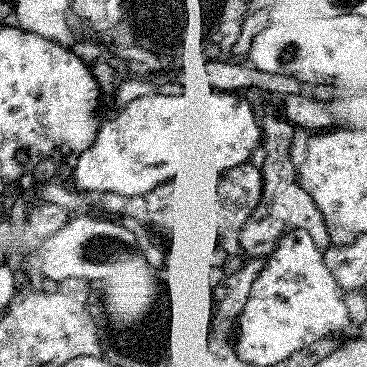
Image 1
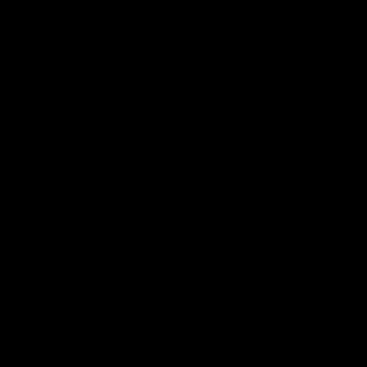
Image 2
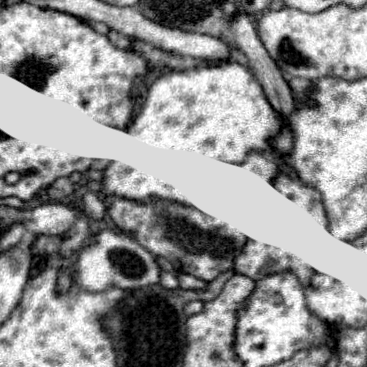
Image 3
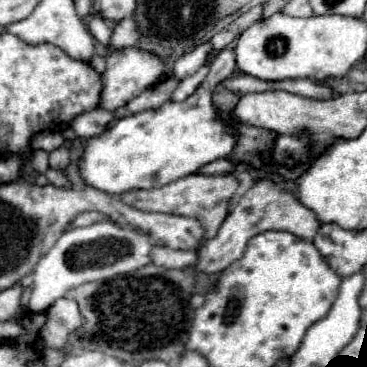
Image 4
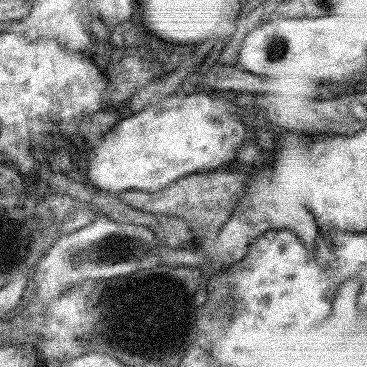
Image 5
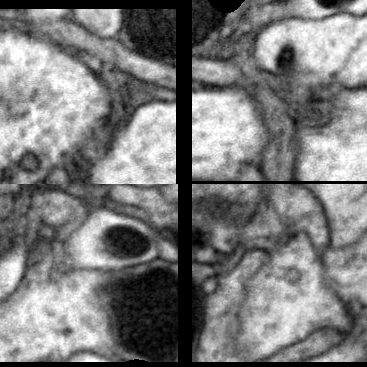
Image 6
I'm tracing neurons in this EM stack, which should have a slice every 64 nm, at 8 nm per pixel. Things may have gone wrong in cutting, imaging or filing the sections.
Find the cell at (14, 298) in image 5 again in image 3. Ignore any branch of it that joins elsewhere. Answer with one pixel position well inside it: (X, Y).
(4, 289)

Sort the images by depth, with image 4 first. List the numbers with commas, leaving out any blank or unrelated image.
4, 5, 1, 6, 3

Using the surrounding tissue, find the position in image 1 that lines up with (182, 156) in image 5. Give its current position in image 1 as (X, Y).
(161, 158)

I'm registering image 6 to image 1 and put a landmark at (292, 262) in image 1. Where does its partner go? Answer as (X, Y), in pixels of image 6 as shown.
(286, 258)

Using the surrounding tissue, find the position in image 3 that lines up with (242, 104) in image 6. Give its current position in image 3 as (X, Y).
(243, 87)

